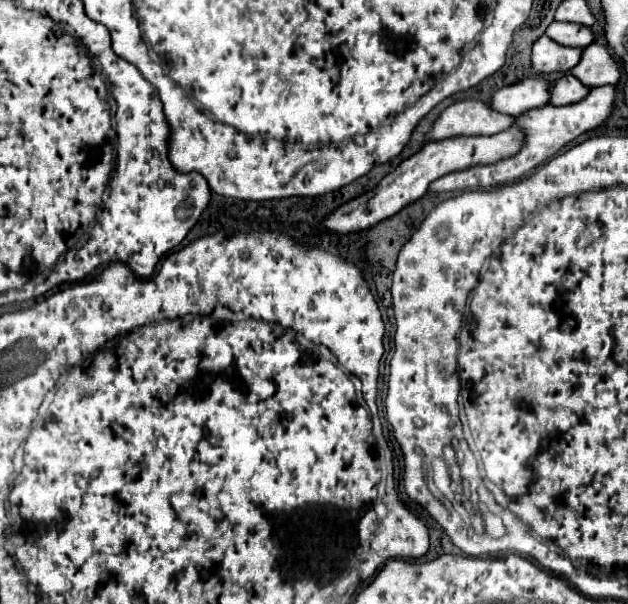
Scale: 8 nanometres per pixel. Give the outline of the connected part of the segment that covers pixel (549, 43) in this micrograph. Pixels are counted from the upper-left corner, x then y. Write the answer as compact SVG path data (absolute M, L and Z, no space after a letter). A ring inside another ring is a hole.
M548 36L536 40L532 48L532 68L536 74L570 72L580 62L582 50L554 42Z

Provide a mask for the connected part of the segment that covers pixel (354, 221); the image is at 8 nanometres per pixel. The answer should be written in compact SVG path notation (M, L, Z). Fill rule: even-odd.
M512 126L510 130L504 130L500 134L492 134L492 136L456 136L456 138L426 142L414 156L406 158L390 174L386 174L374 190L346 202L338 210L334 210L324 220L324 228L332 230L336 234L366 230L366 228L378 224L380 220L394 216L404 206L422 198L428 192L430 184L434 180L438 180L440 176L446 176L448 172L468 170L468 168L480 166L480 164L494 164L498 160L510 158L512 154L522 150L522 146L524 146L524 132L516 126Z

